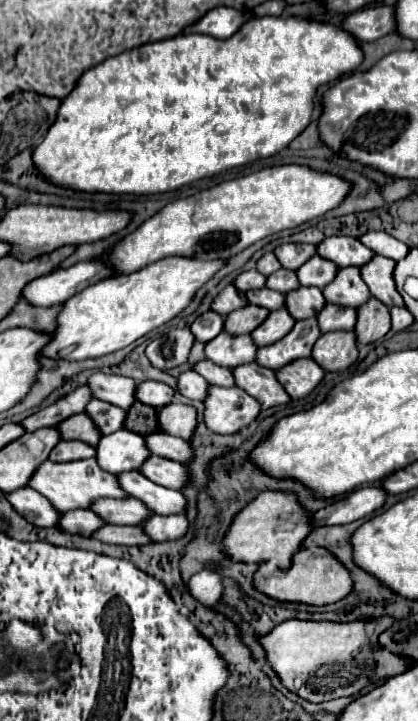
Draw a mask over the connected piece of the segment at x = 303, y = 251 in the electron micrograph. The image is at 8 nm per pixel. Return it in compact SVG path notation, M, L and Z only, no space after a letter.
M287 243L287 245L279 245L275 249L275 255L281 261L281 265L285 269L291 269L291 271L297 271L315 253L317 253L315 245L295 245L295 243Z

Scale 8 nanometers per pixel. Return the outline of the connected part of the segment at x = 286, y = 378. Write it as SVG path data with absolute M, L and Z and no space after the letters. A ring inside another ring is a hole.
M297 359L277 371L279 383L291 399L307 397L325 377L325 371L313 359Z

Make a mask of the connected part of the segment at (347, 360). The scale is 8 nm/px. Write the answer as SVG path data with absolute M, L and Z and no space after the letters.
M333 331L325 333L317 339L313 347L313 359L325 371L343 371L349 369L359 357L355 333L349 331Z

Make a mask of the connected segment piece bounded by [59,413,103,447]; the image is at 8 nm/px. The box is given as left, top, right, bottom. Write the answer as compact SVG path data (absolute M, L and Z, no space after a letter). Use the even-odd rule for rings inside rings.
M79 413L75 417L69 417L67 421L63 421L59 425L59 431L61 431L61 437L65 441L69 439L79 439L79 441L85 441L89 443L91 447L99 445L99 439L103 435L99 435L99 431L95 429L95 423L91 421L91 417L87 417L87 413Z

